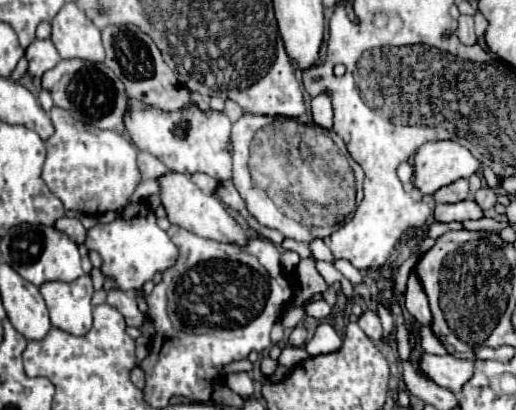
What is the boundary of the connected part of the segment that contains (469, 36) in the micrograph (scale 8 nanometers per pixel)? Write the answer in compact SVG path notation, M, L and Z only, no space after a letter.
M461 16L455 34L463 44L475 44L477 38L475 38L475 32L473 32L473 16Z

